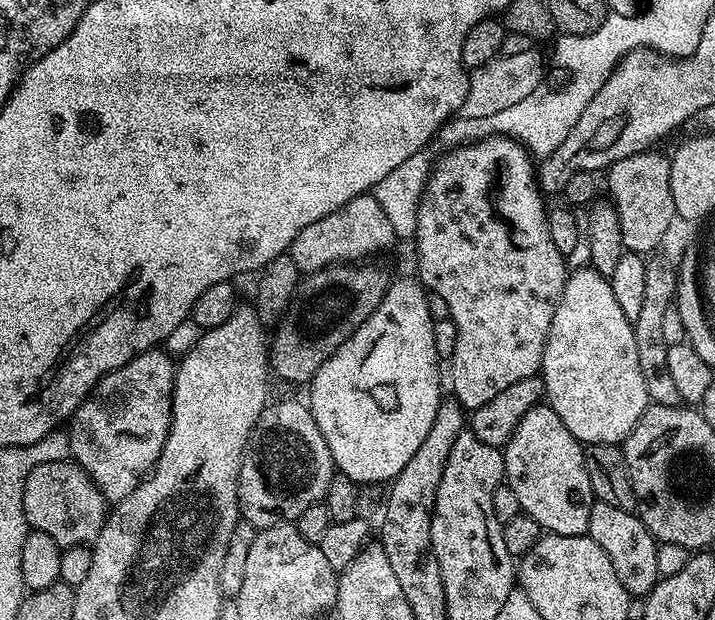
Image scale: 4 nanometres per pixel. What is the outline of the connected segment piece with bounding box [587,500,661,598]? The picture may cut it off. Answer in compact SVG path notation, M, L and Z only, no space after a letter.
M596 500L590 510L587 535L591 536L594 542L598 542L609 555L618 581L622 582L629 595L632 598L647 597L657 580L661 579L656 553L658 542L652 537L650 530L646 530L639 515L635 511L627 512L618 506L610 506L606 502Z

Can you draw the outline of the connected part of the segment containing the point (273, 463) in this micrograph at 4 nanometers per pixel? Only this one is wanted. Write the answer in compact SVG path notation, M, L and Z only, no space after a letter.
M280 400L269 403L268 407L258 418L256 428L252 431L252 439L249 440L247 448L244 450L244 459L240 461L240 473L238 474L238 498L240 499L240 514L243 519L249 520L256 529L269 528L275 524L287 524L296 522L299 516L307 507L321 503L324 495L328 493L328 487L334 475L334 465L332 463L332 455L330 454L330 446L326 446L326 438L322 438L322 430L318 430L318 422L314 422L312 417L312 409L307 403L296 400Z

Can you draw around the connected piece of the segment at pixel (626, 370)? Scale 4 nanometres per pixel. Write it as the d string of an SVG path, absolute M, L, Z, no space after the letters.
M587 266L573 271L564 283L564 293L556 307L554 322L548 331L544 347L544 395L549 408L566 422L566 430L574 434L581 444L623 445L634 430L638 418L649 406L646 382L642 378L642 366L638 362L638 346L634 342L633 321L626 318L622 307L614 298L609 277Z

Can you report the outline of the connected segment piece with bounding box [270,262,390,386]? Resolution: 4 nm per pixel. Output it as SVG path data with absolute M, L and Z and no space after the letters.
M345 262L342 264L329 264L327 268L317 272L309 272L296 285L296 293L292 295L292 301L289 302L284 310L284 315L280 317L275 325L274 331L270 336L270 368L280 380L285 380L288 384L307 385L314 378L318 366L326 362L378 310L378 302L386 294L390 283L390 276L387 276L376 262Z

